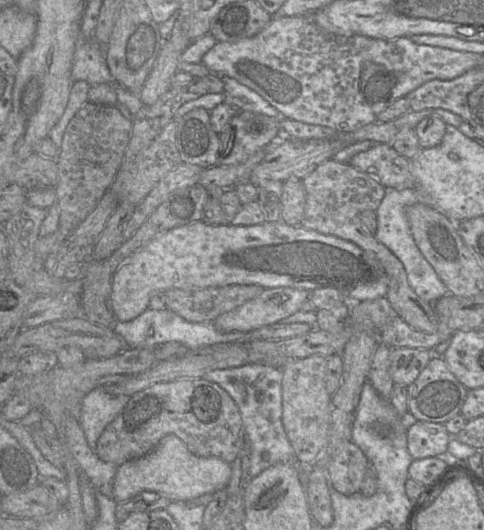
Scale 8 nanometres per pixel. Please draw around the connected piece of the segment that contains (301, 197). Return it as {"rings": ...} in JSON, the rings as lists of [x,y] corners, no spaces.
{"rings":[[[291,178],[283,182],[281,220],[299,226],[304,215],[306,193],[302,180]]]}

